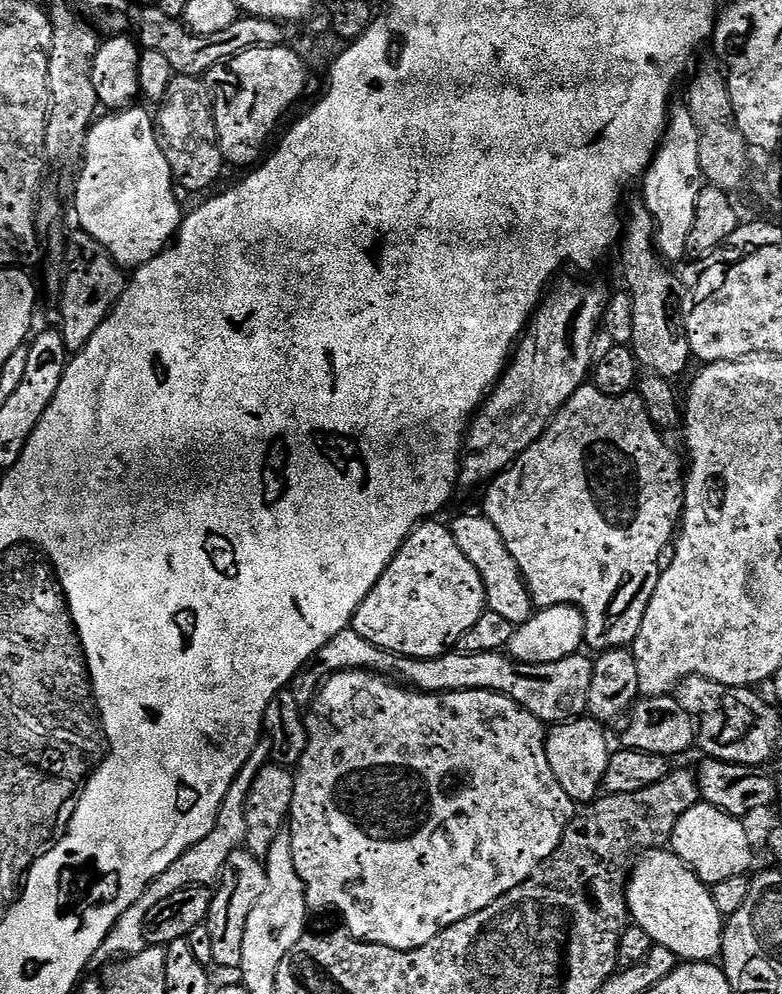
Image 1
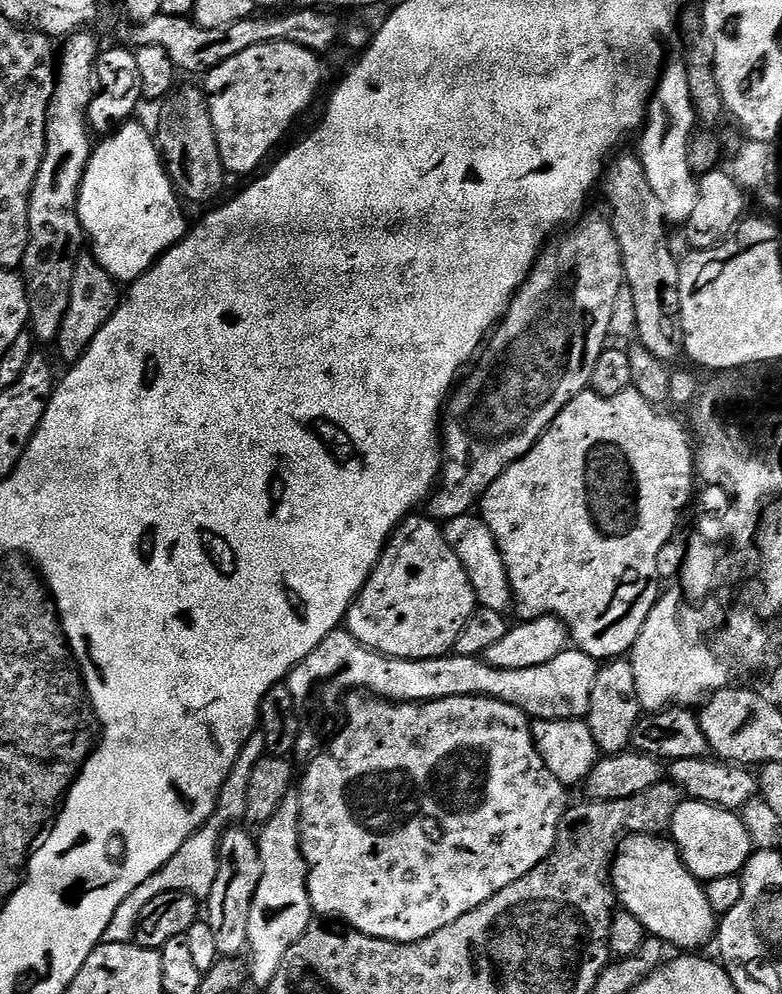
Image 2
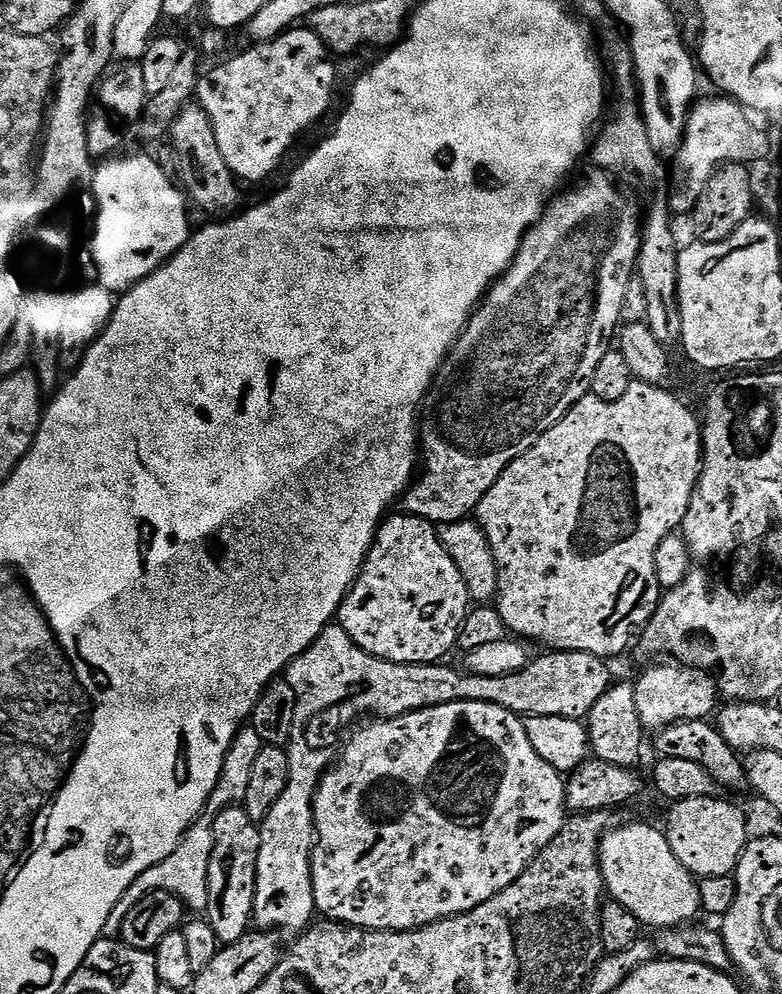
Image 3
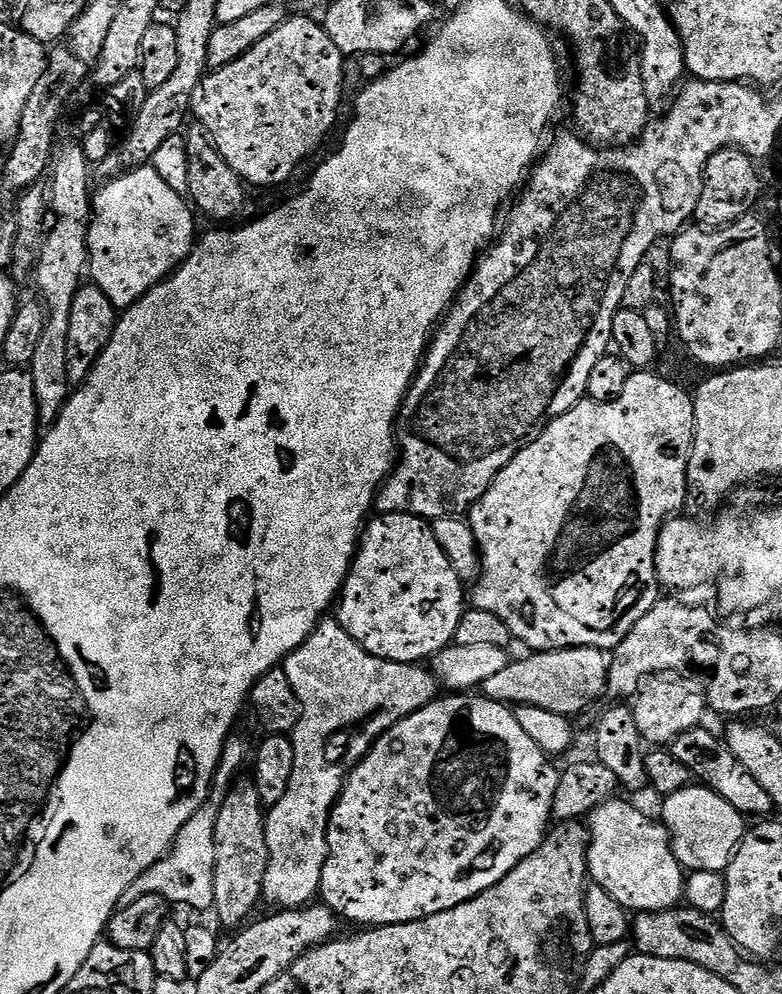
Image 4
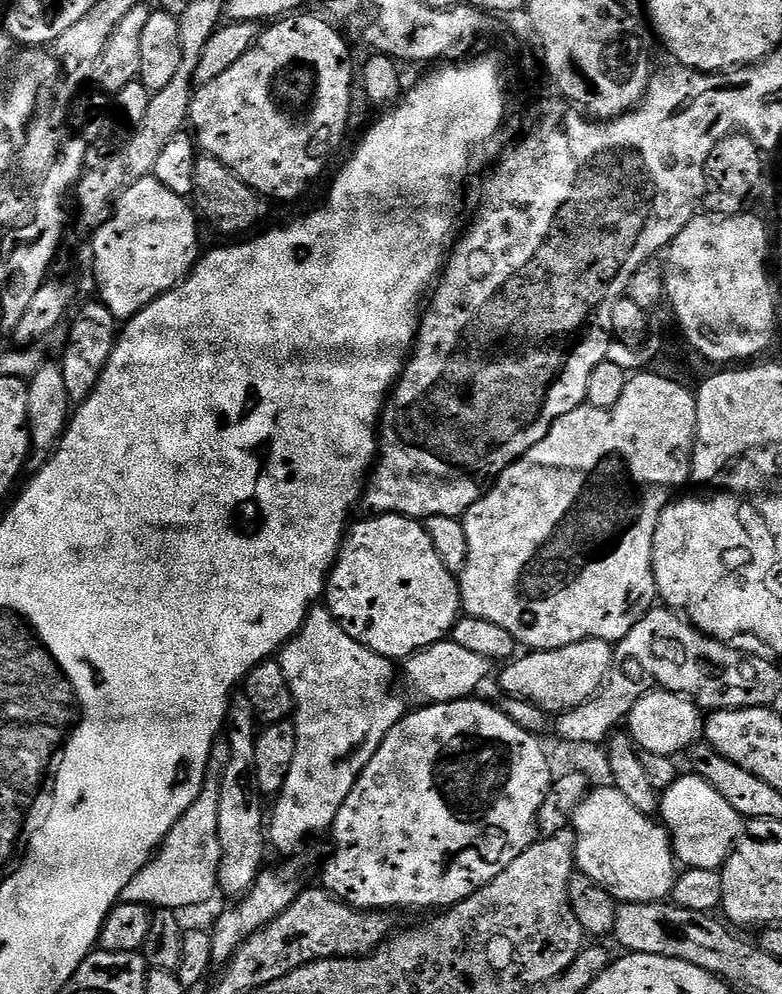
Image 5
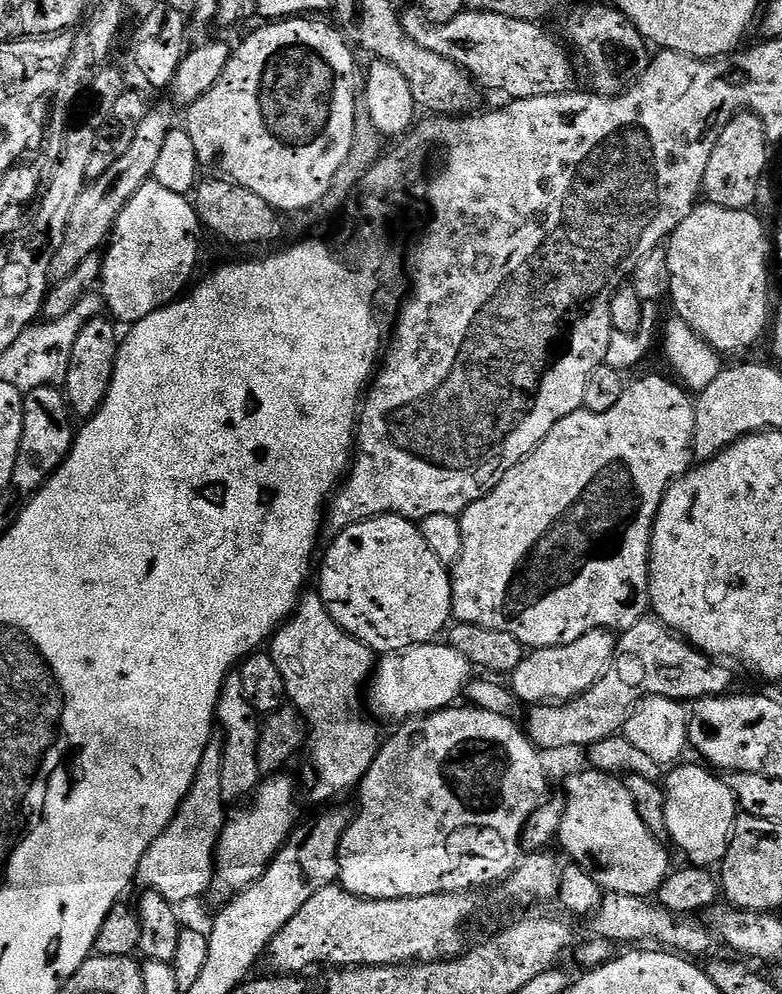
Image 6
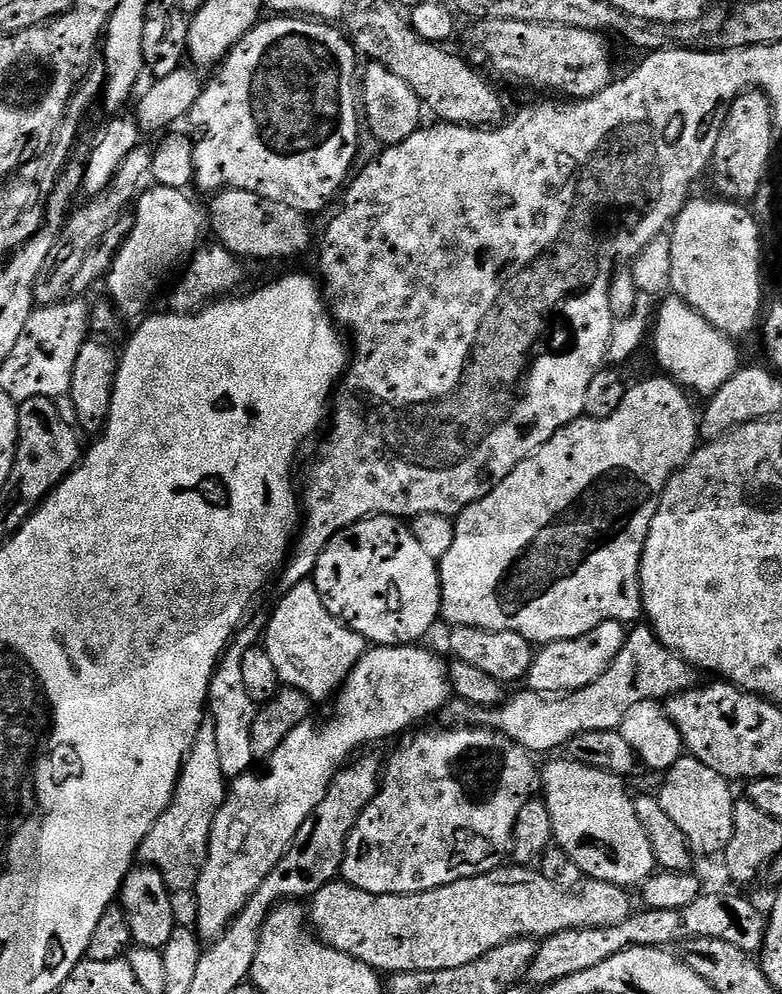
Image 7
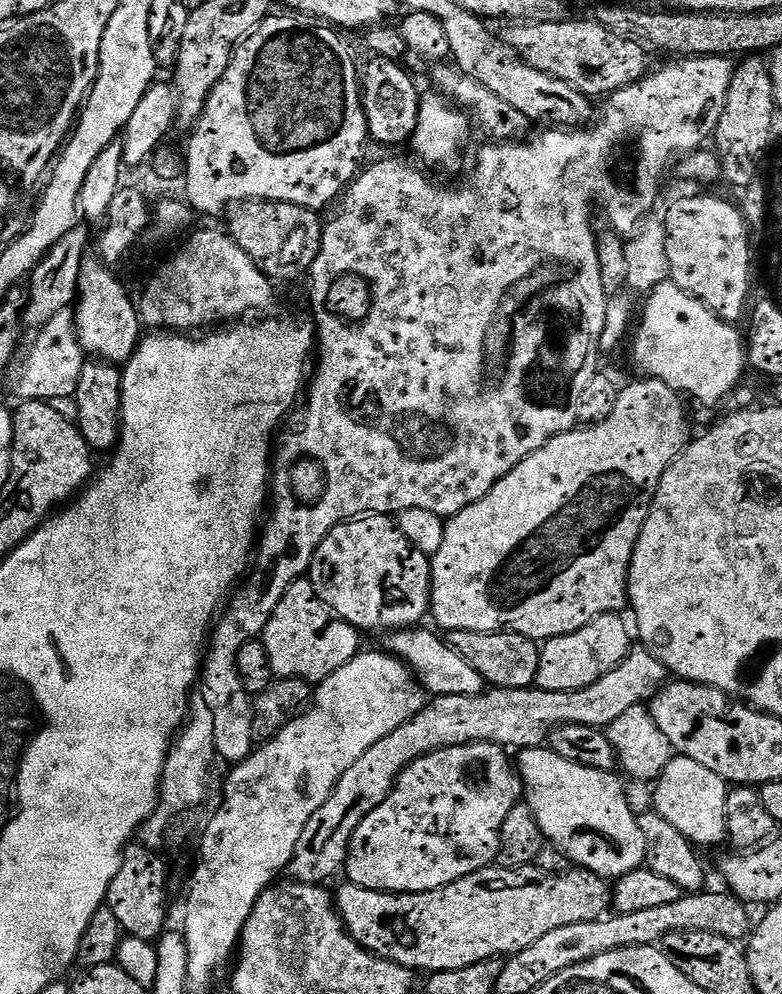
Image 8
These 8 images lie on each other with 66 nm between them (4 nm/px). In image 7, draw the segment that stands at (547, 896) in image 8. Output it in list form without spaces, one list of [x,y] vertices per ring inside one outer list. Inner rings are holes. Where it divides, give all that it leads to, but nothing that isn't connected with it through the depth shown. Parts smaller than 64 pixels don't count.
[[[501,866],[481,876],[450,882],[434,890],[411,892],[409,896],[375,896],[337,878],[311,897],[310,924],[315,935],[328,947],[358,962],[366,962],[381,974],[437,972],[466,966],[507,940],[543,938],[564,932],[567,928],[618,926],[618,922],[626,922],[634,911],[628,895],[616,884],[589,879],[585,879],[577,891],[563,892],[532,866]]]

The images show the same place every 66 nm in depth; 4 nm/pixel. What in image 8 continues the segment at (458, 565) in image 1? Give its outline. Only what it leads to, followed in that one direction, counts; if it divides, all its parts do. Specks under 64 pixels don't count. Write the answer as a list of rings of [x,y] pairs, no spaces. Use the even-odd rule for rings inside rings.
[[[369,514],[359,520],[349,520],[347,524],[334,526],[334,530],[330,530],[330,534],[326,534],[326,538],[318,546],[318,550],[312,559],[312,564],[308,568],[307,579],[311,580],[314,590],[318,594],[318,598],[330,611],[335,612],[346,623],[364,634],[367,634],[367,632],[381,631],[380,633],[383,633],[385,630],[415,628],[423,621],[420,619],[423,616],[427,617],[430,612],[430,605],[432,603],[432,570],[429,557],[422,555],[416,548],[412,547],[411,542],[402,534],[399,523],[395,519],[387,516],[374,516]]]

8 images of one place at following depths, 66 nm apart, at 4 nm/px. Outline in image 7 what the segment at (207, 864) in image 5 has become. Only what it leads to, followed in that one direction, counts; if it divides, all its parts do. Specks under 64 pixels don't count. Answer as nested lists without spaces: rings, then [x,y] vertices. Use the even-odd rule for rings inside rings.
[[[205,722],[200,725],[198,738],[184,759],[184,767],[180,769],[170,806],[166,806],[158,822],[154,822],[138,853],[139,859],[147,867],[156,868],[160,872],[166,886],[173,893],[191,893],[195,889],[208,857],[210,830],[218,810],[224,805],[228,790],[229,785],[218,759],[218,738],[214,738],[214,726]]]

